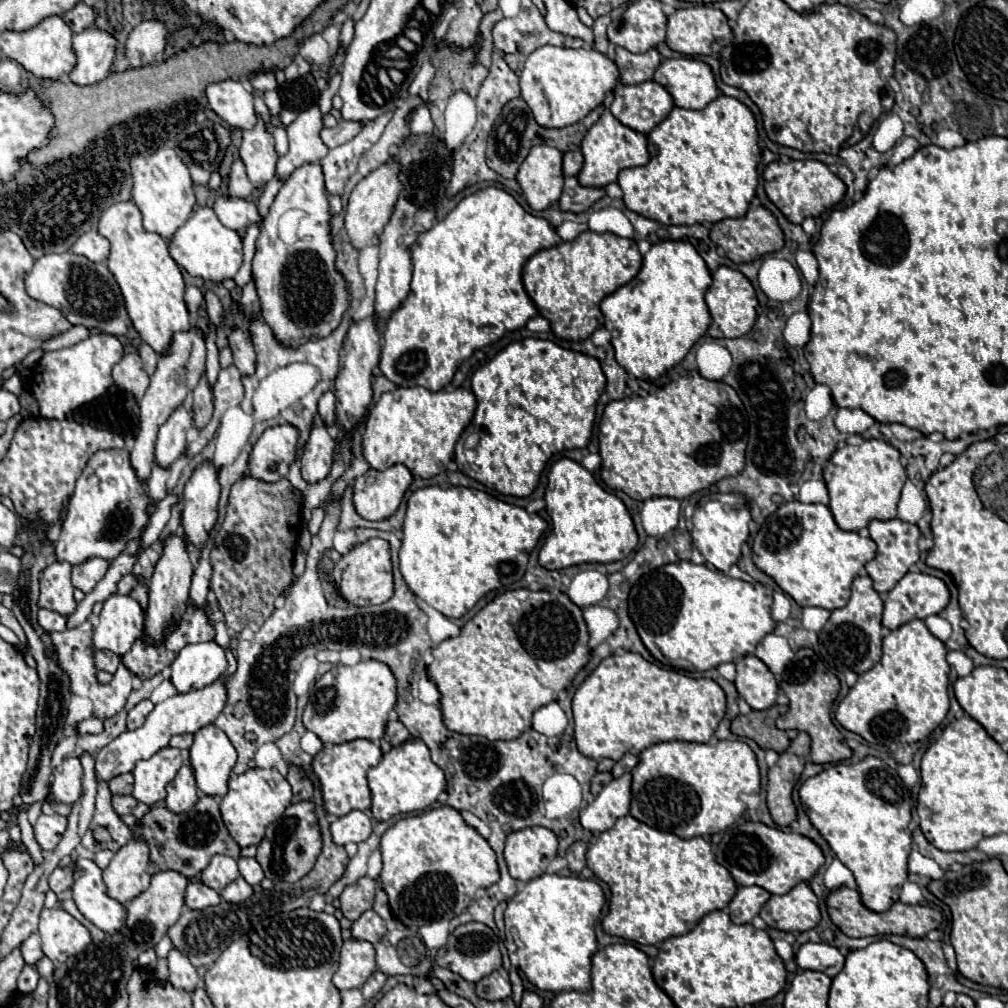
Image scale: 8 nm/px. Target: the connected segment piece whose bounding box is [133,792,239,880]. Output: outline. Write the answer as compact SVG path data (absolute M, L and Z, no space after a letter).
M199 792L199 800L193 806L193 810L175 814L169 812L163 804L155 804L149 808L149 812L137 820L133 828L133 838L145 840L149 844L151 856L149 856L149 874L165 872L165 870L175 870L181 872L185 878L193 880L199 876L199 872L209 864L211 856L215 854L225 854L235 860L239 860L239 846L233 842L229 836L221 814L219 814L219 804L213 796L205 796Z

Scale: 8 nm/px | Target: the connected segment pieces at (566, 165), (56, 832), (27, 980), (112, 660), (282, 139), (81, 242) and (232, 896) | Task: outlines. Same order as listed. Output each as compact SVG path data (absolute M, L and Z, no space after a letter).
M579 150L563 154L563 174L565 176L577 176L581 166L583 166L583 154Z
M45 812L37 818L37 822L33 824L33 832L35 832L35 840L43 850L53 850L59 844L61 834L65 832L67 826L67 818L53 814L53 812Z
M25 966L19 980L17 980L17 988L21 994L29 994L37 988L37 982L39 982L39 972L33 970L31 966Z
M95 650L95 666L97 670L105 670L109 674L115 674L121 658L109 650Z
M275 126L273 128L273 138L275 138L275 150L279 156L287 154L287 134L281 126Z
M97 230L85 232L71 248L71 252L89 258L91 262L105 262L109 258L109 242Z
M239 876L237 880L233 880L231 884L227 884L221 892L221 898L225 900L225 902L233 902L233 904L239 904L239 902L243 902L243 900L247 900L251 894L253 894L253 888Z

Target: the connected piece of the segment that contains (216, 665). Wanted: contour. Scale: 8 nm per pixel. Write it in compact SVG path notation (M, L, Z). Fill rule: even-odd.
M217 642L189 644L171 664L171 684L177 694L203 688L221 676L225 664L225 652Z

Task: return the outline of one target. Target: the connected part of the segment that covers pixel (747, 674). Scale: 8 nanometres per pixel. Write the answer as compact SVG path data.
M757 656L737 660L735 688L753 710L767 710L777 698L777 680Z

